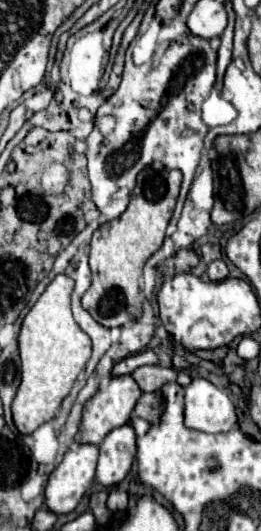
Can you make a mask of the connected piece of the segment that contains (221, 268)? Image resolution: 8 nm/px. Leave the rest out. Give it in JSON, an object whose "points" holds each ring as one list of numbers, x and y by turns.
{"points":[[222,259,212,261,212,263,208,265,206,273,208,273,208,277,210,277,212,281,222,281,222,279,228,277,228,265,226,265]]}

